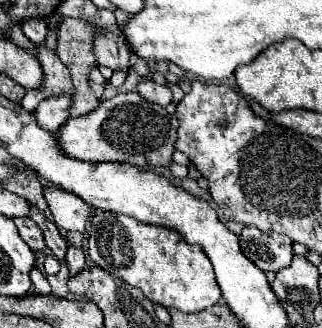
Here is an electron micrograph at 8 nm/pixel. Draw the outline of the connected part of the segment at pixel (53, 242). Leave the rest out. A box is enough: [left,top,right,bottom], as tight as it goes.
[30,208,68,260]

